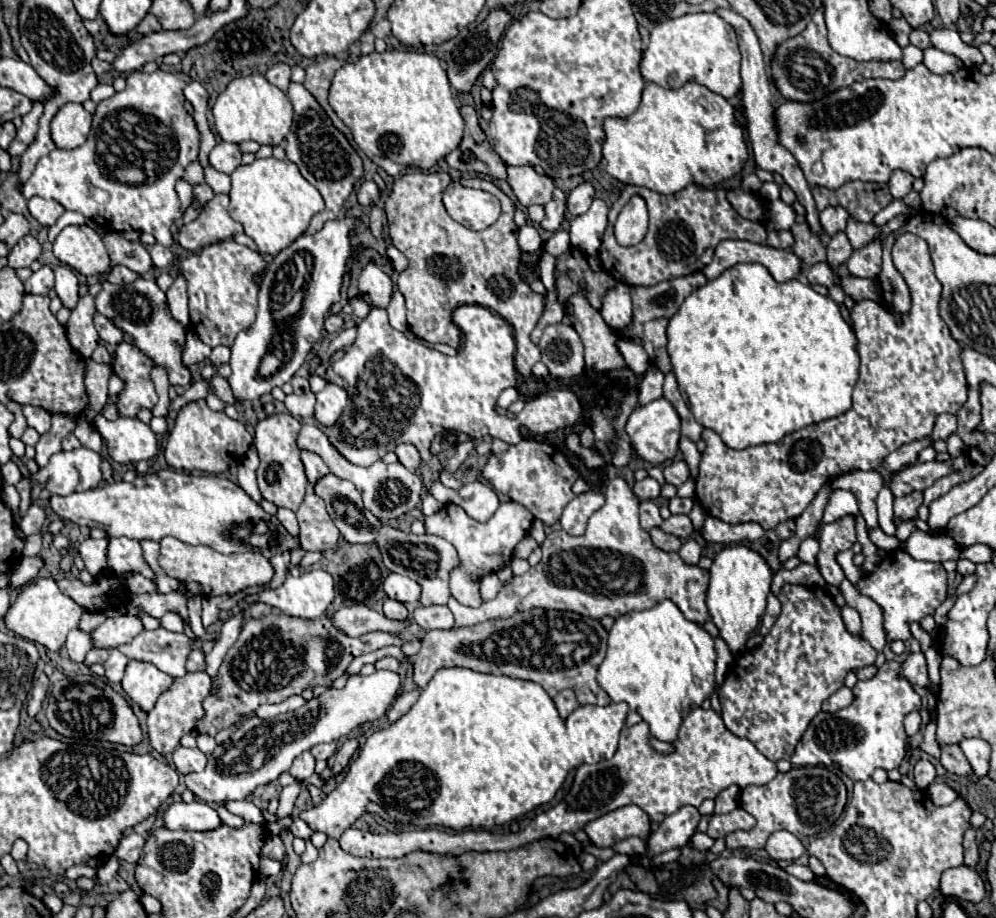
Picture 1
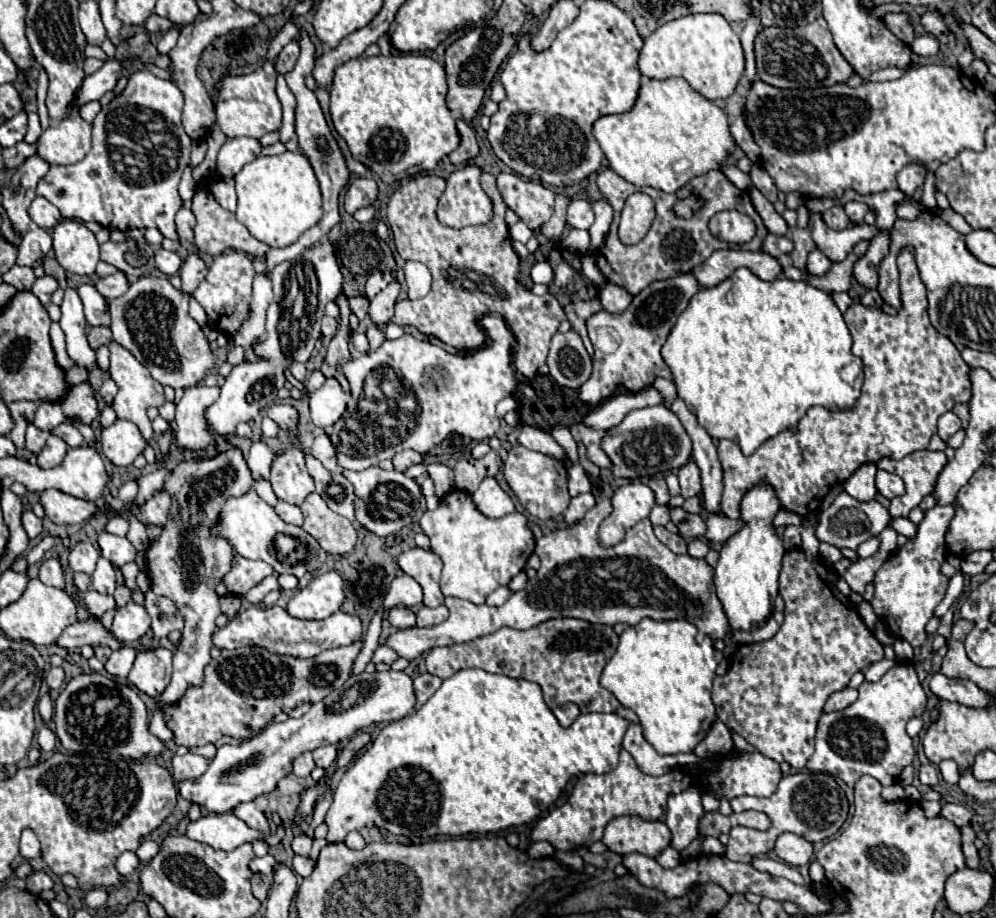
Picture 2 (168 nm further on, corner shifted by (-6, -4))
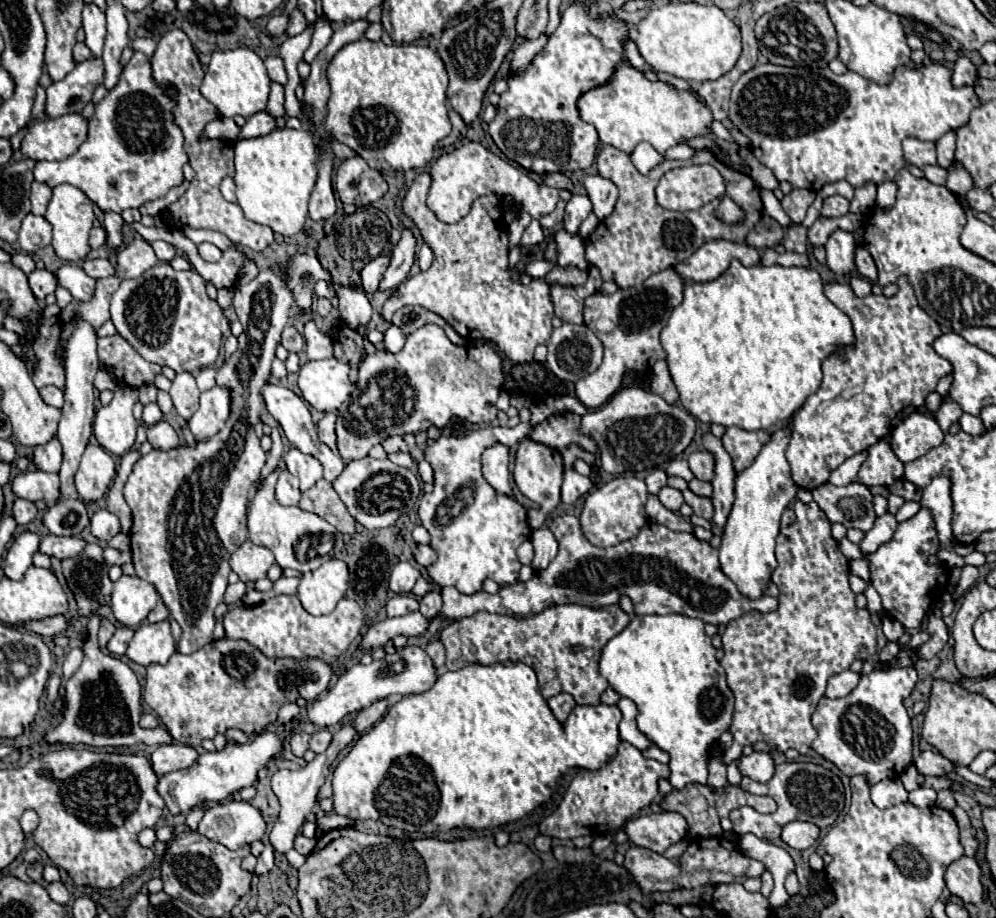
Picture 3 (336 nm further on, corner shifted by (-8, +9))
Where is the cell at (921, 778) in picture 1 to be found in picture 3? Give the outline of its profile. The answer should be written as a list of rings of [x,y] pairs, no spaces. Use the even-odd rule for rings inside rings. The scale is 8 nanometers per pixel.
[[[935,750],[921,752],[919,758],[915,760],[915,768],[923,776],[947,776],[947,774],[951,774],[955,770],[955,766]]]

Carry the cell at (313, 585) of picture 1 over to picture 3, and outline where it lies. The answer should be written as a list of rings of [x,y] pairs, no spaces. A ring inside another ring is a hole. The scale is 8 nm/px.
[[[331,558],[317,570],[303,574],[297,596],[309,614],[321,616],[331,612],[337,606],[337,602],[345,596],[347,582],[347,564],[343,560]]]

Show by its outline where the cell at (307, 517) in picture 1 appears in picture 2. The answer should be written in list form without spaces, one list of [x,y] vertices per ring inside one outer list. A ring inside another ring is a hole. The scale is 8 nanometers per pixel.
[[[311,493],[303,505],[301,505],[301,511],[303,511],[303,517],[305,517],[305,523],[303,523],[303,529],[317,539],[317,543],[331,555],[343,555],[343,553],[349,553],[353,547],[355,547],[355,541],[357,541],[357,529],[353,527],[351,521],[347,521],[345,517],[333,513],[327,503],[321,499],[319,493]]]

